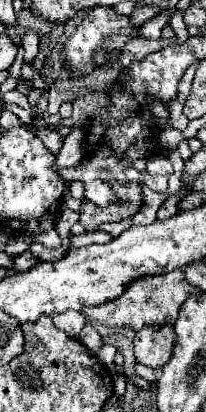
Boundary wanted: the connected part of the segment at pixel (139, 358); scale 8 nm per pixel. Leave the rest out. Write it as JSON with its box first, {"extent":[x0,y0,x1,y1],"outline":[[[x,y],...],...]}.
{"extent":[134,326,174,368],"outline":[[[144,326],[134,338],[134,356],[138,364],[148,368],[162,368],[170,360],[170,348],[174,346],[174,328],[150,330]]]}

